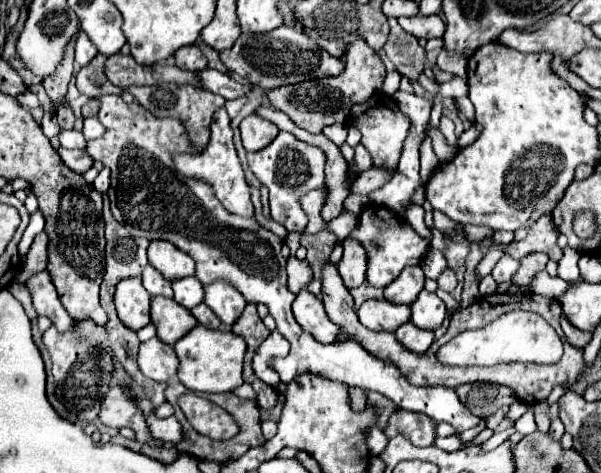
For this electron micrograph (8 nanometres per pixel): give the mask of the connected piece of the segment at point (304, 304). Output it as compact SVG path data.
M302 289L296 295L292 311L294 311L294 319L298 321L298 325L304 331L308 331L310 335L314 335L316 341L320 341L320 343L334 343L334 341L338 341L340 329L338 329L338 325L334 325L328 319L320 297L316 297L310 291Z

